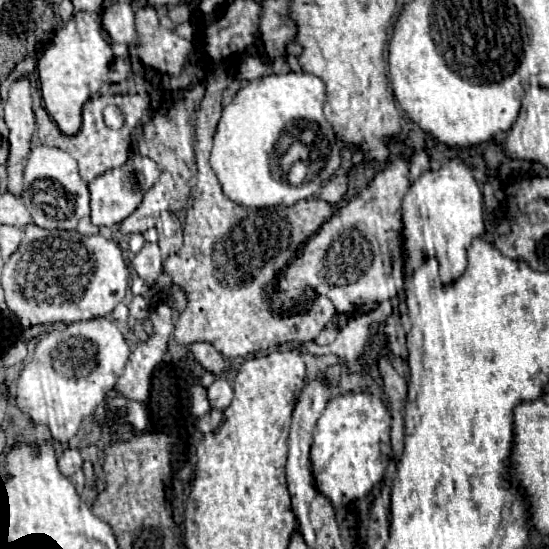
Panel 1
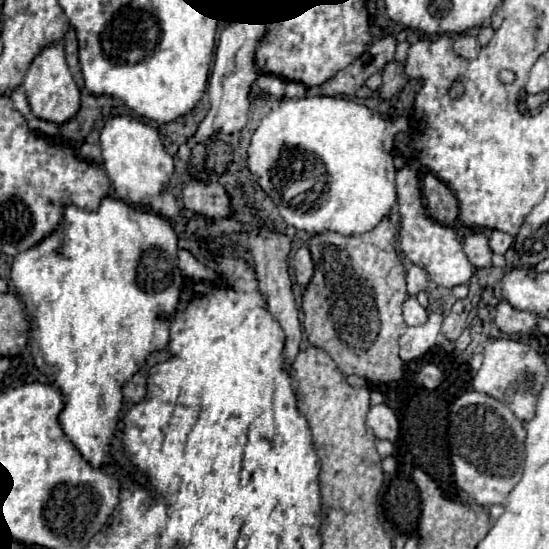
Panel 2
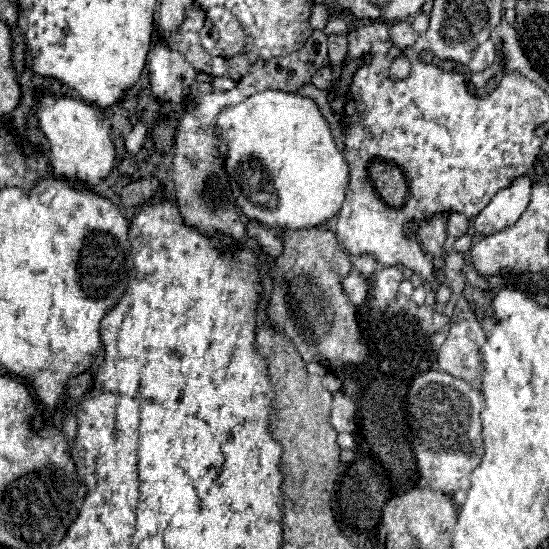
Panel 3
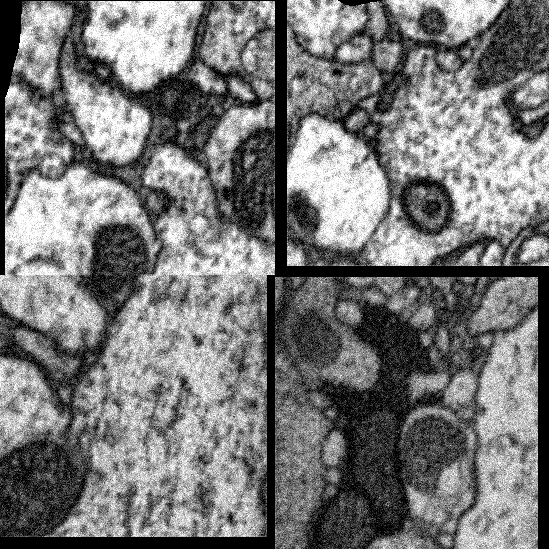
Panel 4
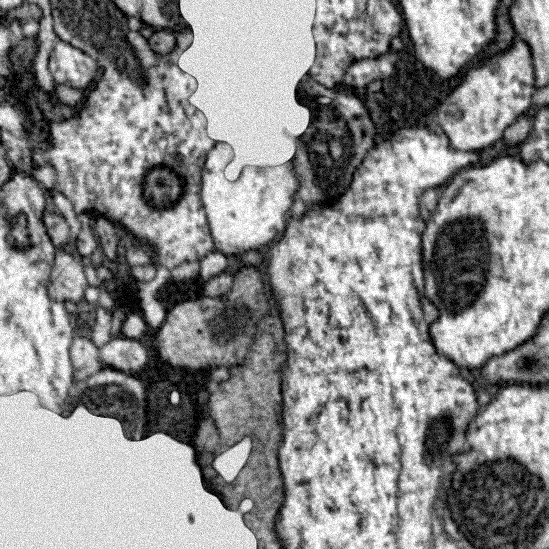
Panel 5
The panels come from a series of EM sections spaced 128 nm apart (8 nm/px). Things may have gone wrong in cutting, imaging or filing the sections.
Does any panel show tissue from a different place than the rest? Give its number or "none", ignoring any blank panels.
none

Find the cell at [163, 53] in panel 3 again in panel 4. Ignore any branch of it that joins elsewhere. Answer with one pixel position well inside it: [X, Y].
[212, 84]

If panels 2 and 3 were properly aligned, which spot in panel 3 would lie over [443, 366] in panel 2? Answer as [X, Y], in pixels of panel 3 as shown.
[399, 347]

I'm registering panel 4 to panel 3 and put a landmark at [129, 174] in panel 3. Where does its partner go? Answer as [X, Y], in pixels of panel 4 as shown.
[163, 179]

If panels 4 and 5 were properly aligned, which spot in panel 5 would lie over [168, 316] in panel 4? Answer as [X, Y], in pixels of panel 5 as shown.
[387, 322]

